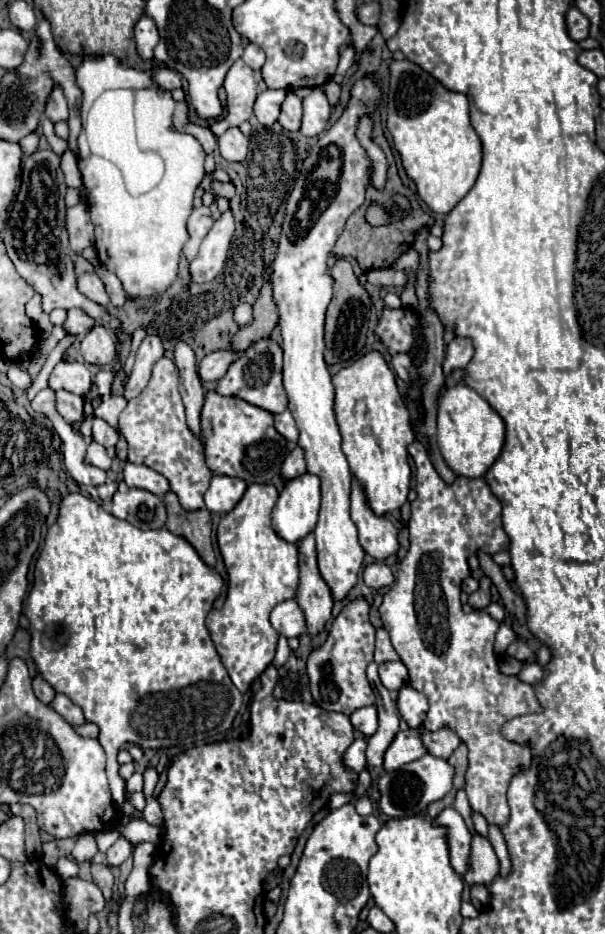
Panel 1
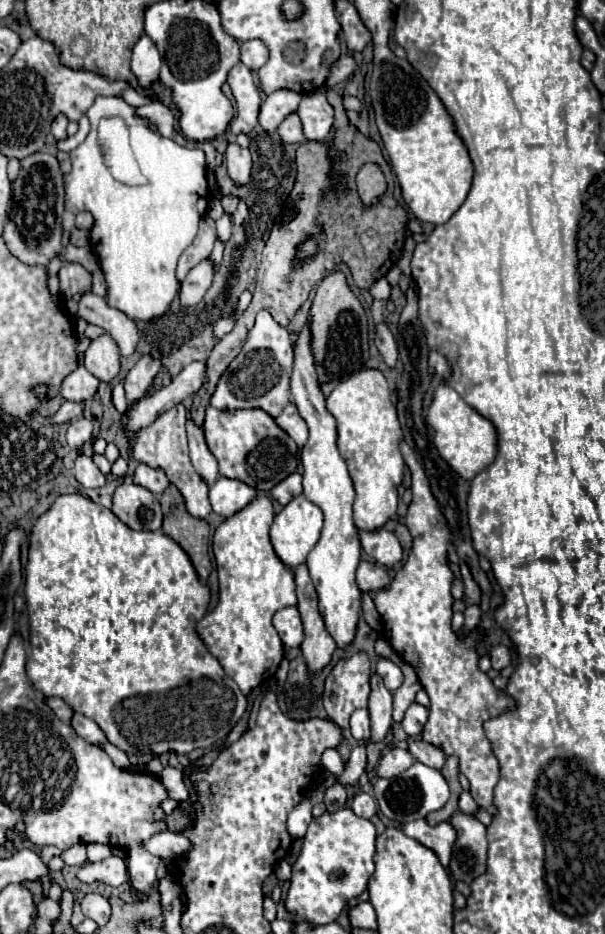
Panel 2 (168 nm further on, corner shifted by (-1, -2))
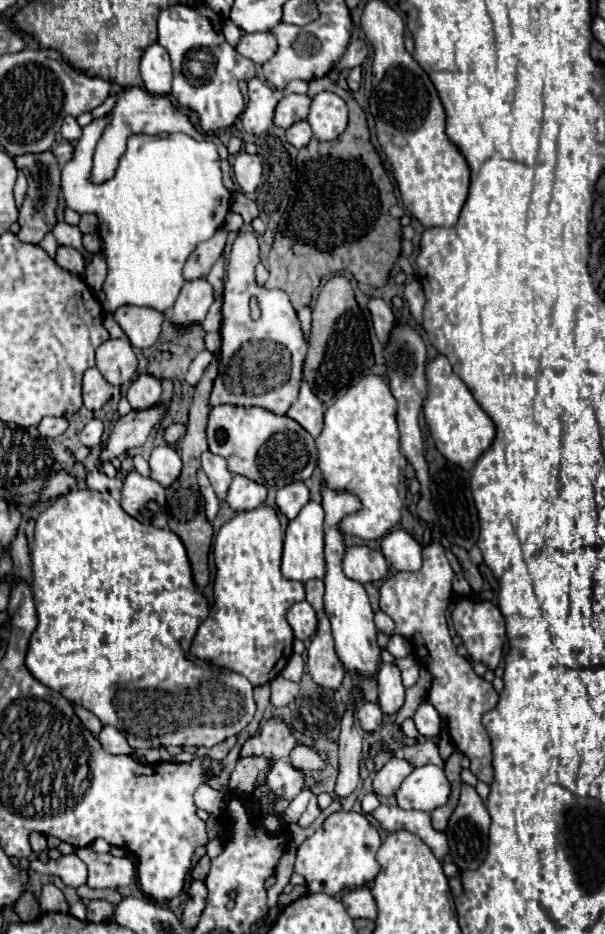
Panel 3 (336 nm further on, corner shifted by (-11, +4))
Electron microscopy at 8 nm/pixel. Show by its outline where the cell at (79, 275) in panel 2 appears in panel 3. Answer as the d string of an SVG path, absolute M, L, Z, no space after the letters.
M59 246L57 254L55 254L55 262L69 272L75 272L83 278L83 270L85 270L85 260L81 256L79 250L71 248L71 246Z

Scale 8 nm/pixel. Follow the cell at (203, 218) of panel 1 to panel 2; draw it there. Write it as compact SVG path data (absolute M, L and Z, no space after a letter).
M203 216L199 222L199 232L193 240L193 244L181 254L179 258L179 266L177 266L177 280L183 282L187 272L199 264L203 258L207 258L213 250L213 242L215 242L217 234L215 234L215 220L211 216Z

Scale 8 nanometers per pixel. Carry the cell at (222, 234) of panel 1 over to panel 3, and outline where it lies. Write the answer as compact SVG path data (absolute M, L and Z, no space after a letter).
M205 278L185 282L175 306L169 310L171 324L177 328L191 328L205 320L205 314L213 302L211 284Z

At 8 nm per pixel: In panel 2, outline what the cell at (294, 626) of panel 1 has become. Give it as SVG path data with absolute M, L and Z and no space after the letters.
M287 606L287 608L281 608L279 612L275 612L273 626L279 632L281 642L287 650L295 648L295 646L301 646L301 642L303 642L303 624L301 624L299 610L295 606Z

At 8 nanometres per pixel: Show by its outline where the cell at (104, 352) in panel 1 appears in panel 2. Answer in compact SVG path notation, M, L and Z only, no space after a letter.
M109 334L97 336L91 340L83 364L95 378L109 382L119 372L119 346L113 342L113 338L109 338Z

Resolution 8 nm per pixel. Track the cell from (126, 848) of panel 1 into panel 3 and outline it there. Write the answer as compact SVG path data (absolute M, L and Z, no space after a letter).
M89 846L79 848L77 856L89 868L89 888L123 888L135 882L135 866L129 858L115 858L111 854L97 854Z

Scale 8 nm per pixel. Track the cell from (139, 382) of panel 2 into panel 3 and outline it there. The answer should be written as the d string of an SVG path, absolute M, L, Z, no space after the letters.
M141 374L129 388L127 400L133 410L141 412L153 408L161 398L161 380L149 374Z

